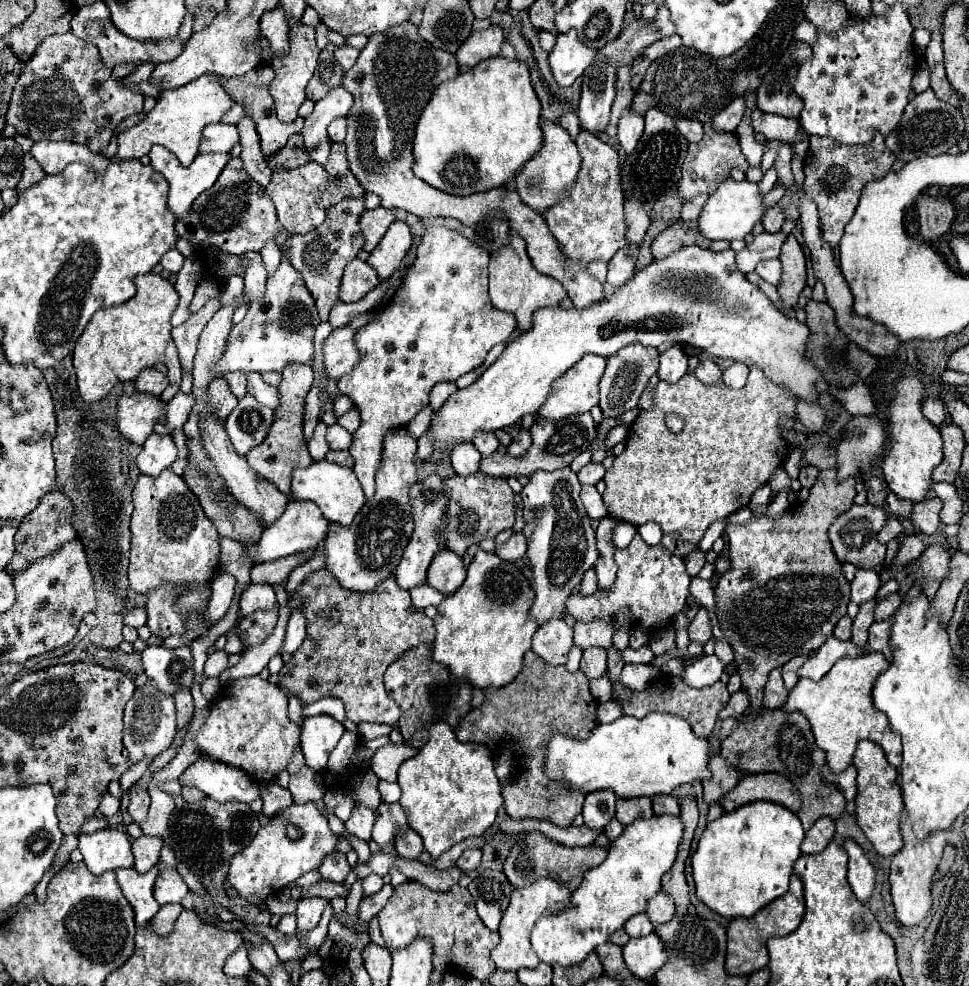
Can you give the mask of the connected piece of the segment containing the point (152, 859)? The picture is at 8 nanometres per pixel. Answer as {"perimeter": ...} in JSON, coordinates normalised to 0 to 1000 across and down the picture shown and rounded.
{"perimeter":[[[144,848],[136,854],[136,864],[140,870],[138,880],[142,884],[153,884],[157,878],[161,878],[167,862],[167,850],[165,848]]]}

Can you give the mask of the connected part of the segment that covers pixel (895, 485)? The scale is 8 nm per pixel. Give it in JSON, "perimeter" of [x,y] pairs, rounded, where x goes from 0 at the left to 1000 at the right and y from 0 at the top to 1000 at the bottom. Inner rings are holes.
{"perimeter":[[[931,383],[925,389],[925,398],[916,422],[918,454],[910,471],[916,495],[929,507],[939,507],[941,511],[949,511],[958,507],[962,479],[966,471],[972,469],[972,444],[968,434],[962,432],[951,420],[951,400],[954,400],[954,391],[947,383]]]}

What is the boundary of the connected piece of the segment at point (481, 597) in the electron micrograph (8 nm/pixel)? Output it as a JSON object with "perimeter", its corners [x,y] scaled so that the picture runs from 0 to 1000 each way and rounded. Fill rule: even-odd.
{"perimeter":[[[493,558],[483,574],[479,594],[452,615],[452,625],[448,627],[448,669],[497,700],[526,694],[537,684],[541,663],[547,659],[547,649],[555,639],[555,631],[547,625],[549,611],[549,596],[533,572]]]}

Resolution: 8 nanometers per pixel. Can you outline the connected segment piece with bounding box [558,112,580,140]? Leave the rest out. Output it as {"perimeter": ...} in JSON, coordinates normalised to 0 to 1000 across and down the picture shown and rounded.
{"perimeter":[[[588,114],[588,116],[582,116],[578,122],[578,128],[588,136],[588,140],[592,142],[596,136],[599,136],[599,126],[596,126],[596,118],[592,116],[592,114]]]}

